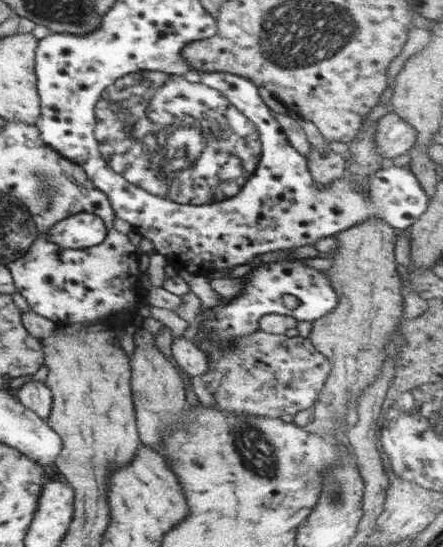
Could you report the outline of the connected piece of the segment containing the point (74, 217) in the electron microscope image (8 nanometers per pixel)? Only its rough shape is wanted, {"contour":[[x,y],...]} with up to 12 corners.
{"contour":[[79,212],[63,218],[41,236],[63,248],[103,242],[100,216]]}

